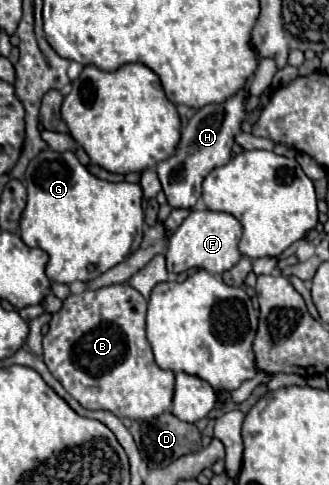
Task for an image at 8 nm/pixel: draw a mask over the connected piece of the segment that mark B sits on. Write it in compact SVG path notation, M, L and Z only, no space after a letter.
M112 284L112 286L106 286L106 288L100 288L100 290L84 290L82 294L70 294L60 312L56 312L50 320L50 330L48 334L44 336L44 362L48 366L48 370L52 372L52 376L70 392L70 396L74 396L82 408L86 410L108 410L112 414L116 414L118 418L130 418L130 420L150 420L150 418L156 418L160 416L162 412L168 412L170 406L172 406L172 392L174 392L174 374L170 370L162 370L156 362L154 362L154 356L152 356L152 348L146 340L146 300L144 296L132 288L130 284Z

